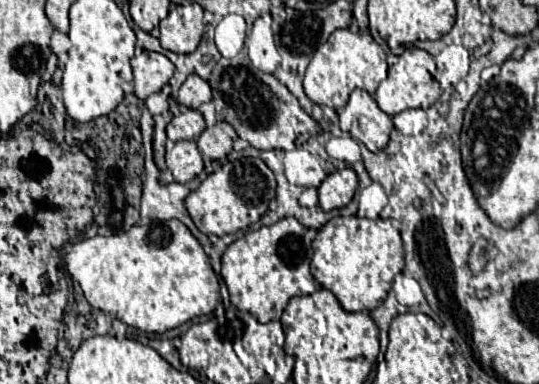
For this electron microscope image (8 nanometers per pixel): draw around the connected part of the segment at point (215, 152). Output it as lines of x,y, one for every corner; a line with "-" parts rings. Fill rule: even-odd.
217,122
215,126
207,128
199,140
197,146
205,158
221,160
233,150
233,140
237,138
235,130
227,122

